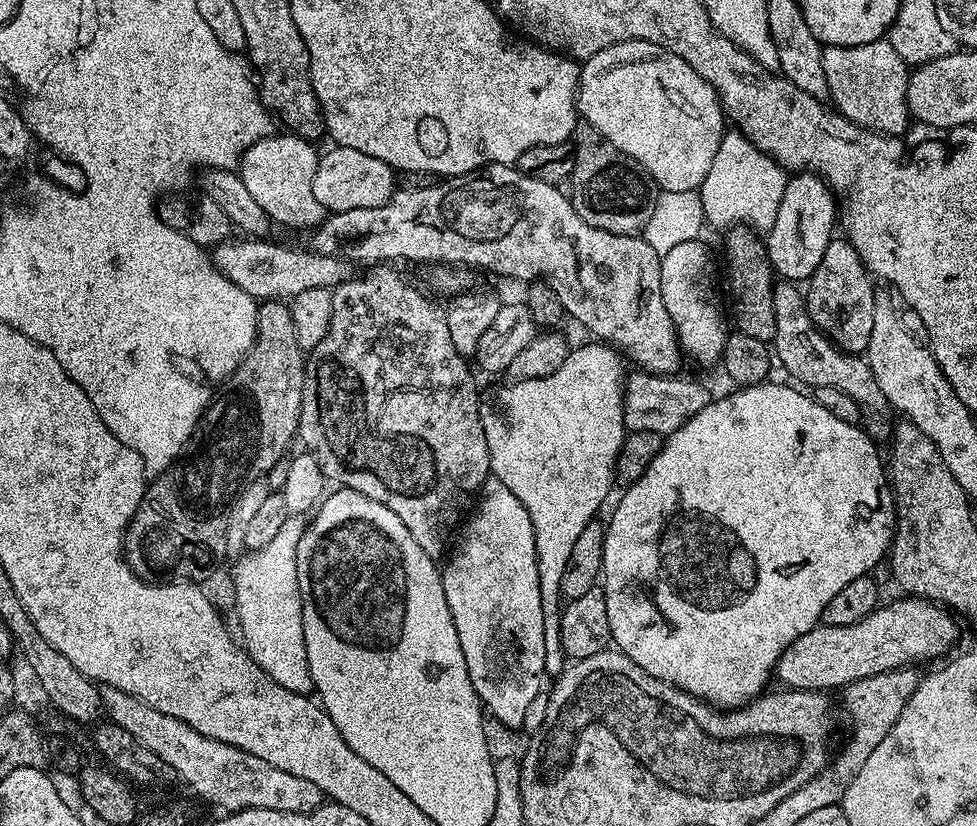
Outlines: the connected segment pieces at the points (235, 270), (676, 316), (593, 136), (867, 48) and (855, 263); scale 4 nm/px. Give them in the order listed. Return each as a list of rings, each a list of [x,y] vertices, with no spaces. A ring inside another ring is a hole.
[[[233,238],[224,241],[222,244],[215,245],[212,260],[216,263],[215,271],[219,275],[224,276],[230,282],[234,282],[234,286],[238,286],[240,290],[246,290],[246,294],[250,294],[258,302],[266,300],[279,300],[281,298],[291,298],[302,294],[302,290],[310,290],[311,288],[331,288],[334,289],[349,279],[350,268],[349,261],[340,259],[339,256],[317,256],[311,250],[303,252],[300,248],[287,248],[284,244],[271,244],[268,240],[260,240],[262,238],[242,238],[239,240]]]
[[[703,239],[679,243],[661,256],[660,294],[673,324],[683,355],[700,364],[712,364],[724,355],[724,347],[730,335],[726,312],[720,309],[716,297],[716,268]]]
[[[577,123],[574,135],[574,166],[570,199],[574,210],[598,230],[623,236],[640,236],[654,213],[658,189],[652,175],[634,158],[614,146],[590,125]]]
[[[887,39],[849,48],[825,47],[822,70],[825,71],[827,93],[832,96],[831,103],[840,115],[872,132],[888,136],[904,134],[910,122],[907,100],[910,68]]]
[[[834,238],[828,243],[822,262],[818,262],[814,274],[806,281],[808,316],[841,352],[864,354],[867,350],[877,295],[872,290],[872,283],[873,277],[865,268],[858,250],[844,238]]]

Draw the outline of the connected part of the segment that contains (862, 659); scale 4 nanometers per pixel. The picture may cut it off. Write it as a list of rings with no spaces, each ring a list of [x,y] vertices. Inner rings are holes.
[[[900,598],[893,604],[885,603],[878,606],[866,618],[850,626],[830,626],[821,623],[802,634],[782,654],[776,663],[775,679],[781,680],[783,687],[788,690],[801,692],[824,692],[828,688],[843,689],[856,680],[867,676],[878,675],[879,672],[894,671],[898,668],[919,665],[919,660],[936,660],[939,656],[947,657],[956,639],[960,636],[960,628],[956,625],[957,617],[949,609],[931,601],[919,598]]]

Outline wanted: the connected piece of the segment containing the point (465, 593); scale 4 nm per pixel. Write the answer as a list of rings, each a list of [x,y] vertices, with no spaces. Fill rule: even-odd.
[[[489,474],[486,477],[475,504],[476,513],[469,518],[468,525],[467,520],[463,525],[464,537],[456,549],[451,549],[452,557],[450,552],[440,581],[446,594],[446,606],[450,606],[454,618],[454,630],[458,630],[458,642],[462,642],[462,658],[466,658],[466,670],[481,705],[490,713],[491,719],[493,716],[498,723],[520,730],[530,702],[542,690],[540,676],[545,675],[542,594],[538,590],[534,526],[530,514],[526,514],[526,506],[518,502],[518,497],[497,476]]]

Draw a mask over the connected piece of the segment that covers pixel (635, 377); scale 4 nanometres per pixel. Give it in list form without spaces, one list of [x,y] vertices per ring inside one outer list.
[[[636,370],[625,379],[623,420],[628,432],[654,432],[666,438],[712,403],[714,396],[702,384],[681,376]]]

